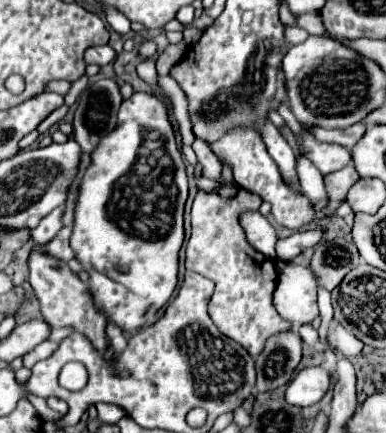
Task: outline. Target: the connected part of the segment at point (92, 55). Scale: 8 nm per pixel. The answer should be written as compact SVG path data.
M99 45L99 47L89 47L85 51L85 63L97 63L97 65L107 65L115 59L115 49L111 49L109 45Z

